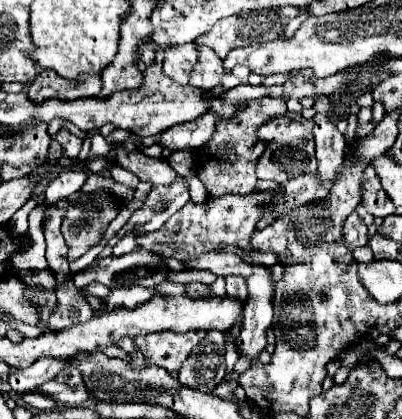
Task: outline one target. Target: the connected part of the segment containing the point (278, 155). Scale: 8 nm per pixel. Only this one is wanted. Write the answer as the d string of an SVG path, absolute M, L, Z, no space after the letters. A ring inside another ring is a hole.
M287 112L285 116L273 116L273 120L269 120L269 124L261 126L257 130L257 138L265 142L265 156L261 156L261 160L257 162L257 176L265 178L265 180L275 180L275 182L281 184L281 180L291 180L291 178L297 178L305 172L315 172L317 160L315 160L315 152L311 150L311 146L313 146L313 132L311 130L313 130L313 120L303 118L299 112ZM305 138L311 138L311 146L309 146L307 152L301 152Z

